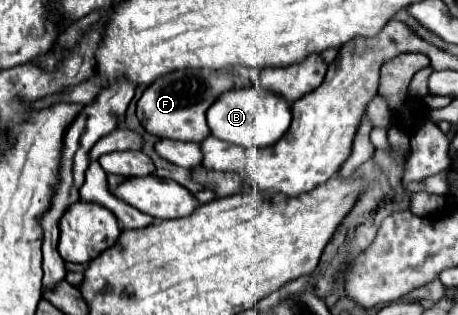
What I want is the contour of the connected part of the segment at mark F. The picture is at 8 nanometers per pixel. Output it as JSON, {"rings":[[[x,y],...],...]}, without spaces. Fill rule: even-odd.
{"rings":[[[235,66],[235,70],[231,68],[223,68],[223,70],[209,70],[209,68],[185,68],[185,70],[175,70],[171,74],[165,74],[161,78],[157,78],[139,98],[137,102],[137,118],[141,120],[141,124],[145,126],[145,130],[149,134],[155,134],[159,138],[171,138],[171,140],[185,140],[185,142],[201,142],[209,136],[209,126],[205,120],[205,114],[209,110],[209,106],[219,98],[219,94],[227,92],[227,90],[237,90],[237,88],[245,88],[251,86],[253,78],[251,78],[251,68],[245,66]]]}

